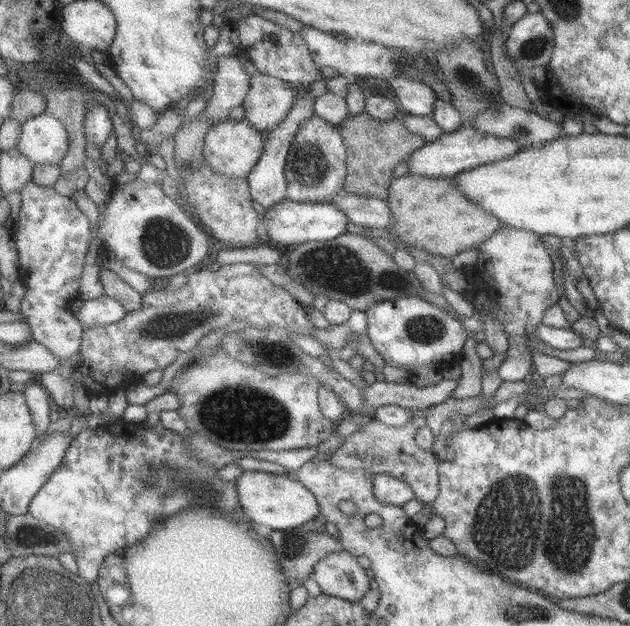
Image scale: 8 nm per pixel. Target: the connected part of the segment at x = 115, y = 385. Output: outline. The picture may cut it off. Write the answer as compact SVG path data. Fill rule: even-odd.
M216 263L211 267L206 266L204 269L191 271L186 286L180 288L168 286L161 291L148 290L143 295L143 302L140 310L129 312L120 322L92 327L84 332L83 345L79 352L80 362L73 370L72 379L74 385L81 386L89 396L106 395L110 398L116 395L129 384L141 381L144 374L170 366L180 354L193 350L198 340L210 330L224 328L234 322L246 321L252 326L276 328L286 333L294 332L322 338L322 332L307 320L302 306L282 287L272 284L266 276L263 276L254 263L228 265Z

